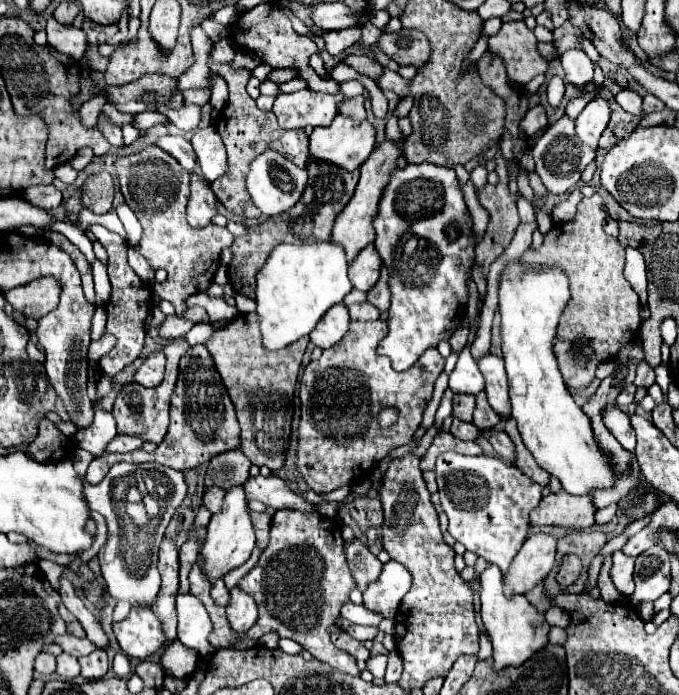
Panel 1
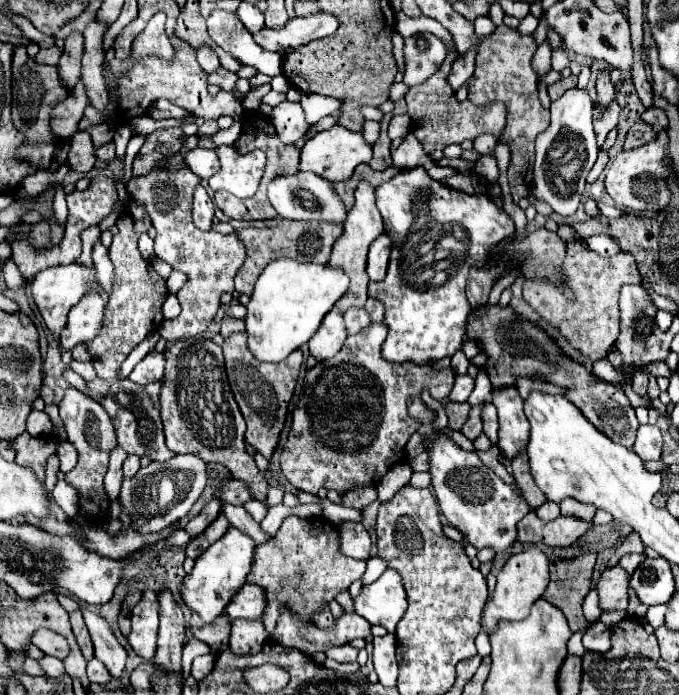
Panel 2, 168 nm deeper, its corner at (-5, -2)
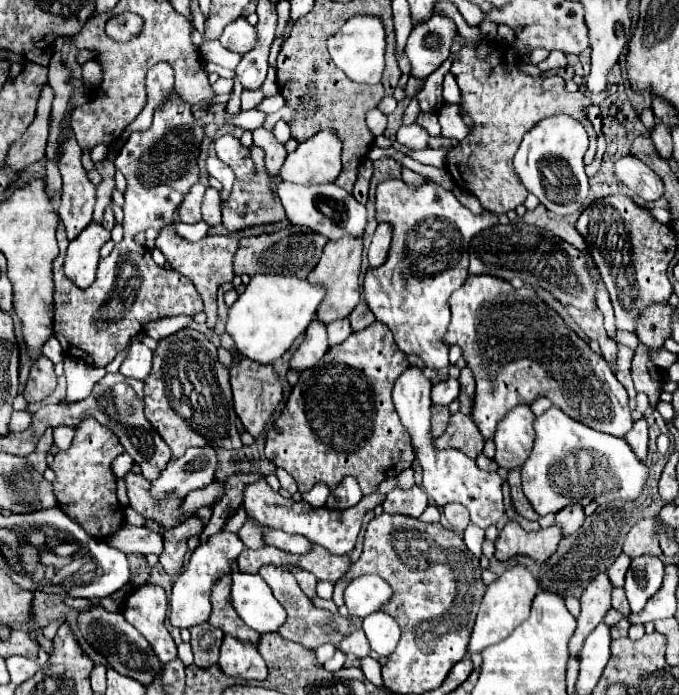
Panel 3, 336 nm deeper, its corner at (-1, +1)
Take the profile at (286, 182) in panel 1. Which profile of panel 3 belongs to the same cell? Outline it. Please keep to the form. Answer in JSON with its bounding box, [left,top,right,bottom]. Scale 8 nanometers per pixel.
[278,183,366,241]

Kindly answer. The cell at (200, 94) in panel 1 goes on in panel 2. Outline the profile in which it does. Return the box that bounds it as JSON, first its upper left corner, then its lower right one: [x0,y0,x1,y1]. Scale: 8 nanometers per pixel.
[208,65,245,101]

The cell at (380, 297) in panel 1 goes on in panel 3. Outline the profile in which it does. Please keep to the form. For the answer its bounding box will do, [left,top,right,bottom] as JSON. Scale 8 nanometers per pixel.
[350,303,376,331]

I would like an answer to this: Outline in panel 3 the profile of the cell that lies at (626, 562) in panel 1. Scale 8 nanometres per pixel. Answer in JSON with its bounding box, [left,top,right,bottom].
[570,573,612,659]

